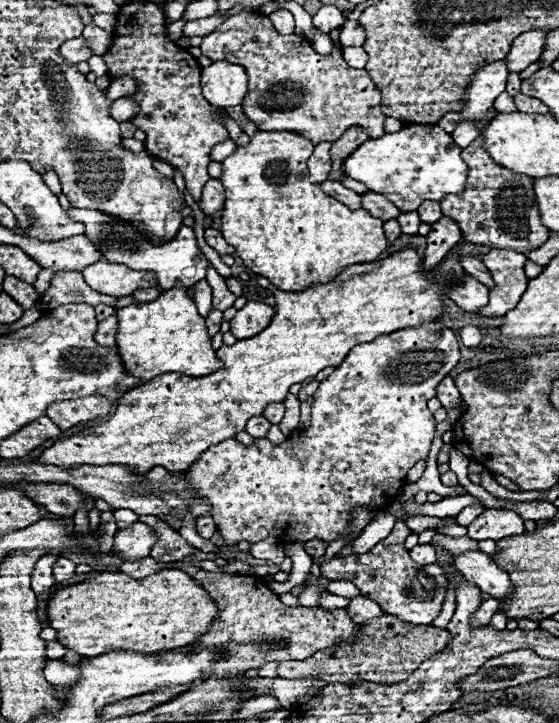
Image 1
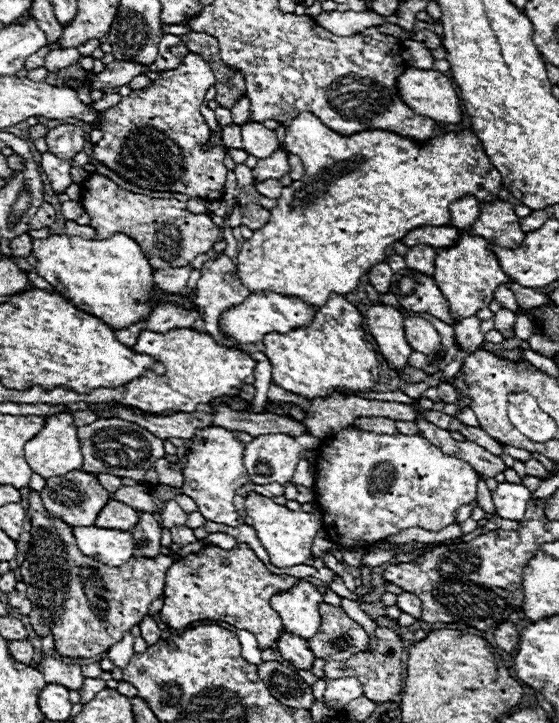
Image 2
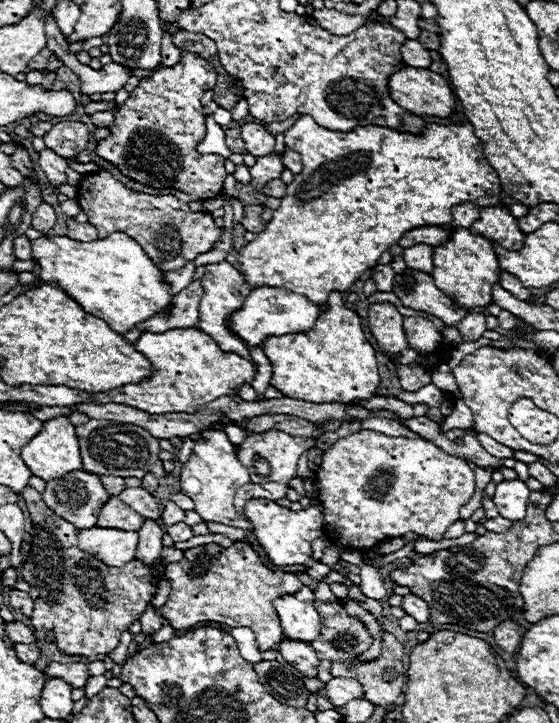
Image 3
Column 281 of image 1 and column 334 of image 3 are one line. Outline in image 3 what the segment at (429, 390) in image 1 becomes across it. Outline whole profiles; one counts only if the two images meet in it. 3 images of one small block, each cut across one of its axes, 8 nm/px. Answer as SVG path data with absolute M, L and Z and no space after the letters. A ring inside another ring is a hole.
M360 430L346 438L340 438L332 448L322 454L322 464L316 470L316 482L320 484L318 502L326 520L326 536L350 550L370 550L382 540L398 538L408 532L420 534L428 540L442 540L448 526L460 520L460 508L474 494L474 472L460 458L442 452L438 446L426 440L394 438L374 430Z

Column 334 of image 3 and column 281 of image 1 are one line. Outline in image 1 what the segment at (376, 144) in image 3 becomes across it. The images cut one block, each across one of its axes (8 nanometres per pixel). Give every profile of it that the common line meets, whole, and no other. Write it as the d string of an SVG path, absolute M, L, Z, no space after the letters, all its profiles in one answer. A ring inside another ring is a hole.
M258 130L248 146L236 148L222 162L222 184L226 188L222 234L228 244L236 246L236 254L256 274L268 278L282 292L302 292L310 284L326 284L344 272L346 266L376 260L386 250L386 236L382 220L370 216L366 210L350 210L342 202L324 194L320 184L308 180L306 160L314 146L304 136L294 132L264 132Z

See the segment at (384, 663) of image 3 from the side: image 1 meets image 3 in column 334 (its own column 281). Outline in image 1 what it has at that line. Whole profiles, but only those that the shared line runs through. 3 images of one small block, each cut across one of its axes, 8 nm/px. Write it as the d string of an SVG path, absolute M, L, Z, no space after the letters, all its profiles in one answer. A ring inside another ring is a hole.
M380 616L378 620L368 620L360 624L358 640L354 644L338 644L338 648L326 648L326 652L316 652L310 660L284 662L278 666L278 676L282 678L318 678L326 682L348 682L356 676L376 684L396 684L406 680L410 672L418 668L426 658L442 652L450 640L444 628L436 626L414 626L398 620L396 616Z

